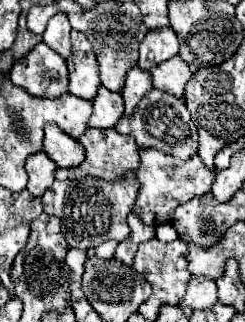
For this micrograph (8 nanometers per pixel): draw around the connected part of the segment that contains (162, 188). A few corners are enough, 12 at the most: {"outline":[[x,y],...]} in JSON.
{"outline":[[140,150],[134,214],[170,224],[178,204],[212,188],[200,156]]}

